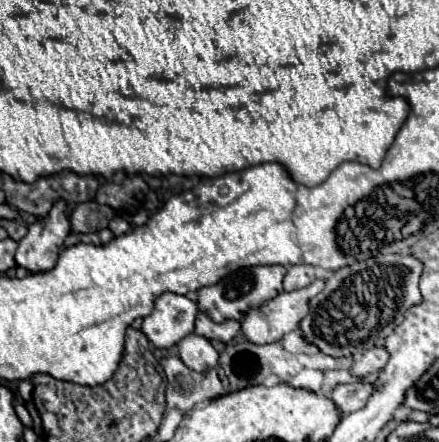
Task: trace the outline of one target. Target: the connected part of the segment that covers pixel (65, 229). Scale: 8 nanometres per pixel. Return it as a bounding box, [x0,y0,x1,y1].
[16,198,70,272]

